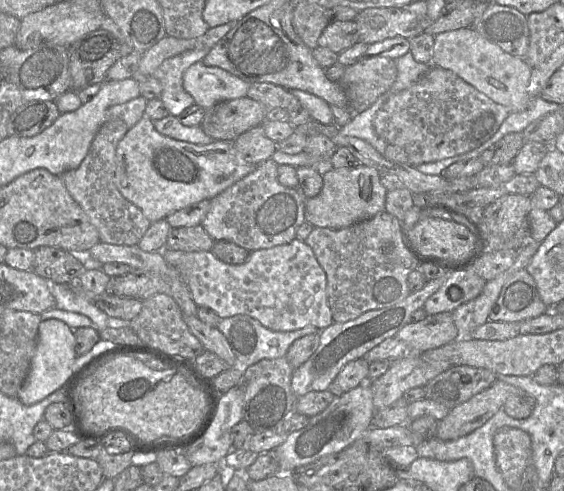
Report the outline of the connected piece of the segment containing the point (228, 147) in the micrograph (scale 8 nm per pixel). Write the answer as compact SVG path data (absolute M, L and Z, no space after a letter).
M144 115L117 145L115 183L119 192L154 223L177 210L211 200L256 167L243 160L232 143L214 141L199 145L179 141L159 133Z

